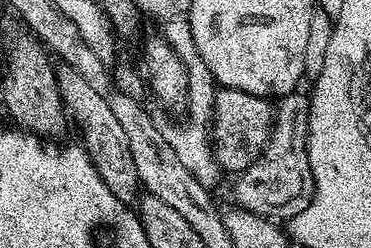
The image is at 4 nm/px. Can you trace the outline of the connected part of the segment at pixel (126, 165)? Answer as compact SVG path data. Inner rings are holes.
M65 65L57 68L58 92L62 95L62 102L66 104L67 112L76 122L82 126L84 146L90 152L90 159L94 162L94 167L100 173L104 185L112 189L112 193L122 203L127 205L137 204L140 198L140 184L136 165L132 161L132 149L128 149L128 136L124 134L124 129L120 126L120 121L112 114L112 109L108 109L106 96L96 93L88 81L80 73Z

